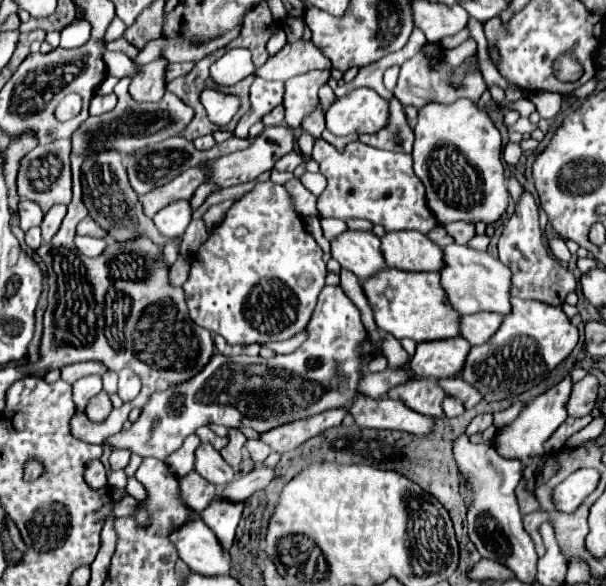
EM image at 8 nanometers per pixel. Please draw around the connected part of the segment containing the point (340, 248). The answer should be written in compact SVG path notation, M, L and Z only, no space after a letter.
M347 230L331 242L331 256L339 260L343 268L351 270L361 282L377 272L389 270L381 254L381 240L373 232Z

